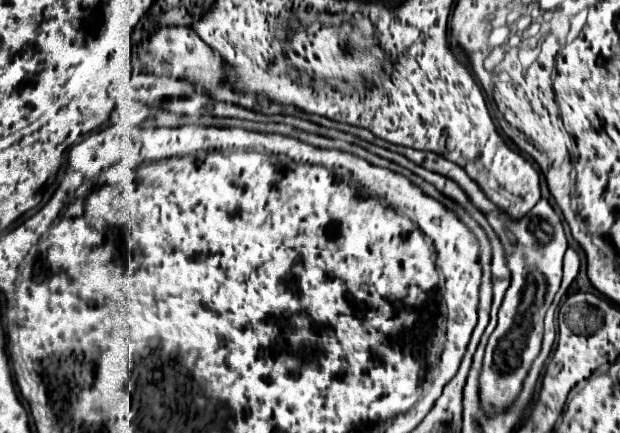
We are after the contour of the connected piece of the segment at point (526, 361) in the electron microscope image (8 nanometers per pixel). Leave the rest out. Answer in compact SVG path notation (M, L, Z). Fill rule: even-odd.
M459 168L459 186L465 190L469 200L485 214L491 228L499 236L507 266L511 270L511 286L507 288L503 304L499 308L499 324L487 342L483 368L479 376L481 410L485 412L485 416L497 416L517 400L523 388L523 380L527 378L533 360L541 352L543 318L561 284L563 254L567 250L567 238L565 238L559 214L553 210L553 206L547 200L539 200L533 212L525 216L521 224L519 222L515 224L509 220L509 226L507 226L505 214L497 210L493 202L487 200L487 196L463 172L463 168ZM527 220L531 228L527 226ZM533 220L535 220L537 232L533 232ZM535 234L539 234L539 238Z

